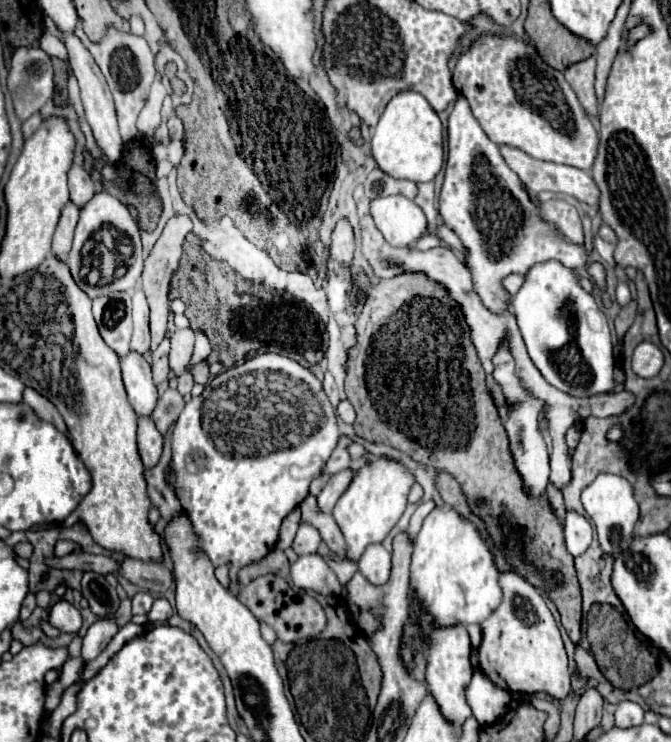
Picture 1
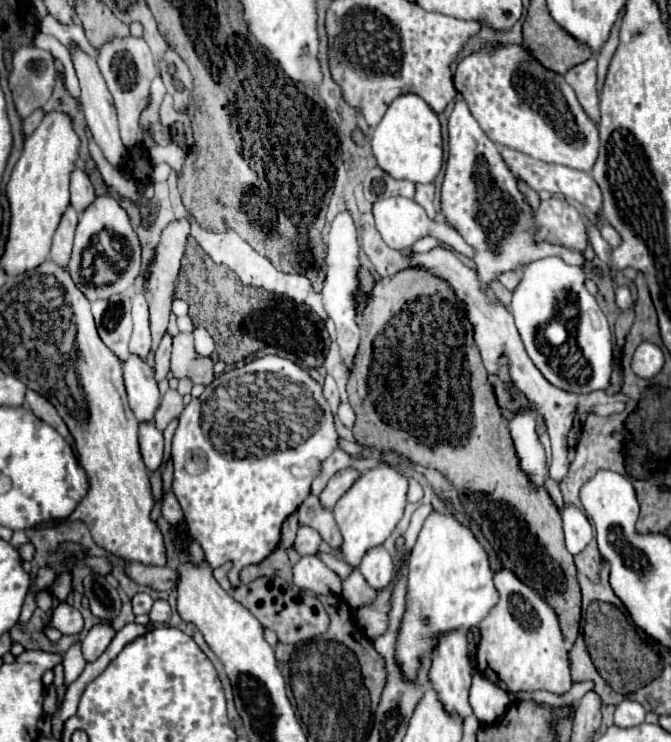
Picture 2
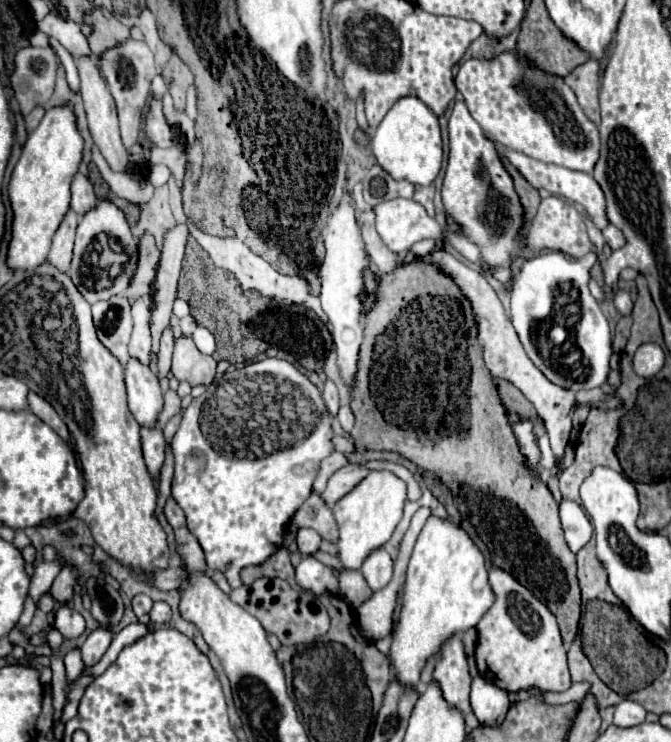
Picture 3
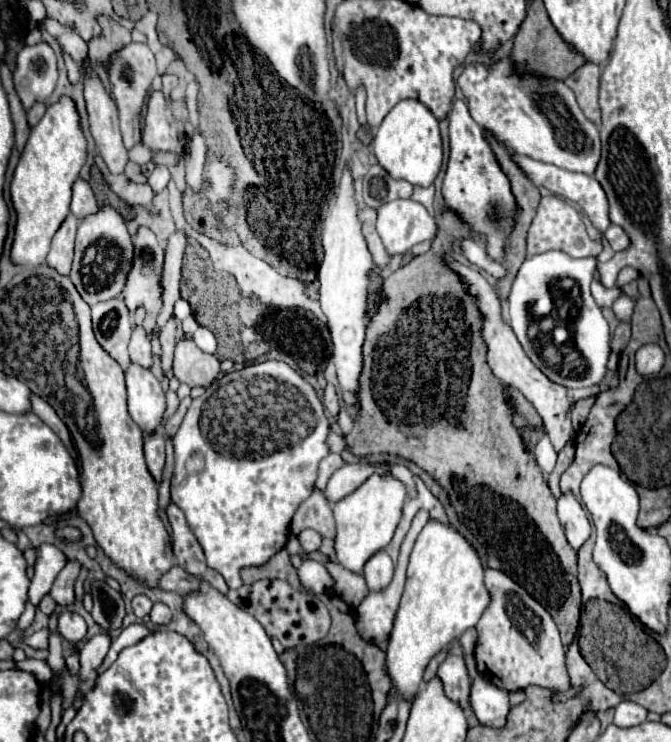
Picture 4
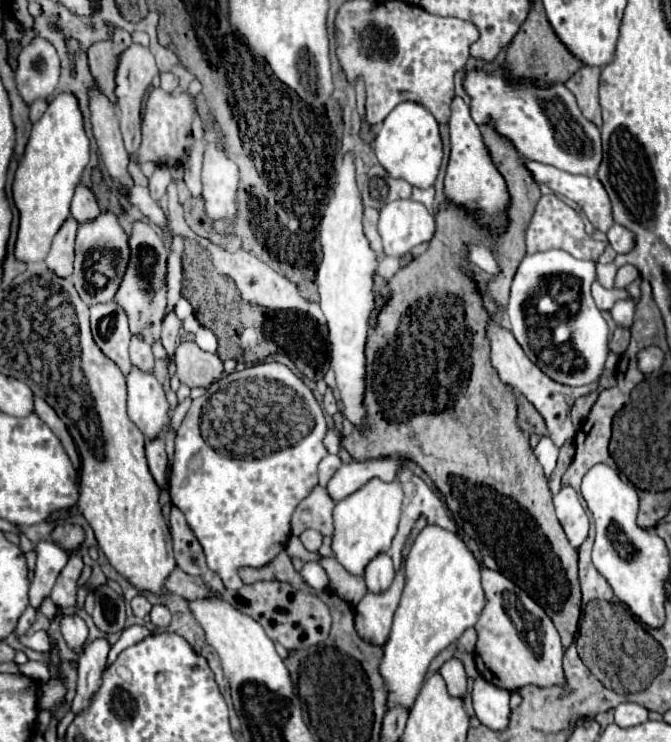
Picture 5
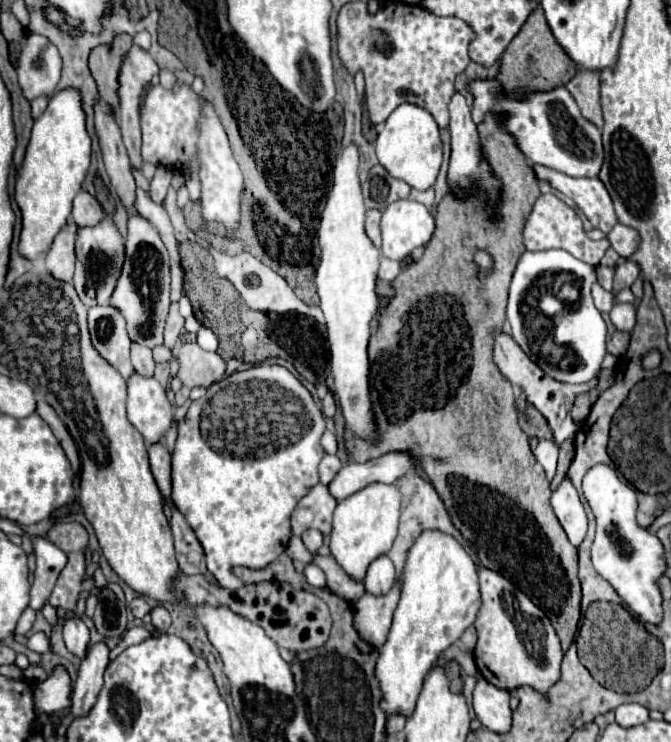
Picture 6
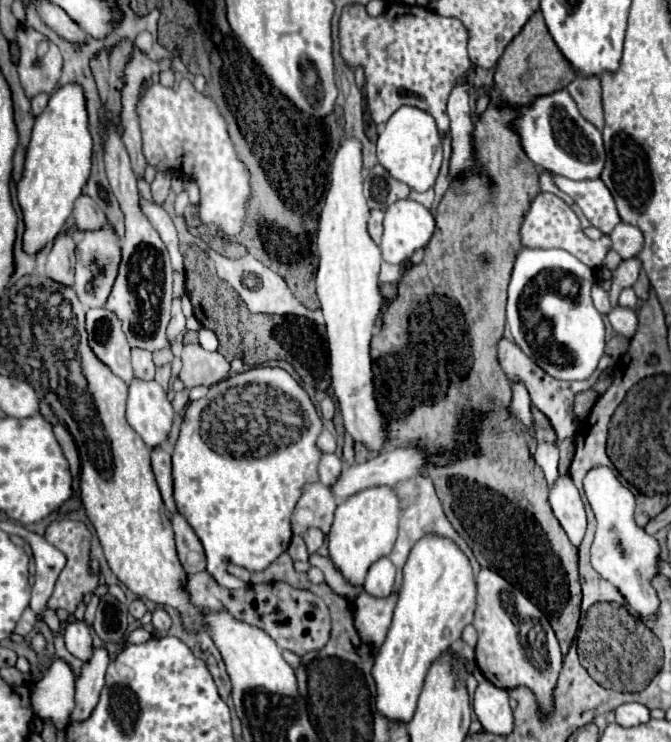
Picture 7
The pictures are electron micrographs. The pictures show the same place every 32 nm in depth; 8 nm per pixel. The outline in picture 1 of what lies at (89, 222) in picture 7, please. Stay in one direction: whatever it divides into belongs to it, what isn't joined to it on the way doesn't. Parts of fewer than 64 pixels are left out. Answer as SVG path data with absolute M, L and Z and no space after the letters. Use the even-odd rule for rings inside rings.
M76 164L72 166L72 170L68 172L68 186L70 186L70 200L78 208L82 208L94 196L92 180L90 180L88 172L82 166L76 166Z

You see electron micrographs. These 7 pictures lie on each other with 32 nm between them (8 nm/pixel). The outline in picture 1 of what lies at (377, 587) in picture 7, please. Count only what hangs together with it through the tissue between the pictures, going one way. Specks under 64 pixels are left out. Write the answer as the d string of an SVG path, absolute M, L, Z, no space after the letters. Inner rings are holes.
M372 544L366 548L364 556L358 562L358 570L374 586L384 586L390 580L392 556L382 544Z

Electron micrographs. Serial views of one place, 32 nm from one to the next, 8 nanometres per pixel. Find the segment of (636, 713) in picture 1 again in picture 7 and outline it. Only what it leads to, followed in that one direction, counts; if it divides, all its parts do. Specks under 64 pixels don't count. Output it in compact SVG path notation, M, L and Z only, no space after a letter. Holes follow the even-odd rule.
M630 702L616 708L616 722L620 726L638 726L650 720L650 710L644 704Z

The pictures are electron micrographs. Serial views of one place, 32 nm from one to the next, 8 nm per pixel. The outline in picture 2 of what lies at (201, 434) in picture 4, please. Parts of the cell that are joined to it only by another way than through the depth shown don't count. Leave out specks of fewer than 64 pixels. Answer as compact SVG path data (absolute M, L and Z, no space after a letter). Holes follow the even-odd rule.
M280 356L256 358L256 360L252 360L252 362L248 362L248 364L240 366L240 368L224 372L220 378L216 378L204 390L204 394L200 398L192 398L192 402L184 408L184 412L180 414L180 424L178 424L176 434L172 438L172 460L174 460L172 492L174 492L174 496L178 498L178 502L180 502L182 510L184 510L184 518L186 518L190 536L198 540L198 544L202 546L202 550L206 554L206 562L212 568L220 568L224 564L230 564L228 580L230 580L232 588L240 586L238 574L240 574L240 570L244 566L260 564L262 560L266 560L278 548L280 538L282 538L282 524L310 496L310 484L318 476L322 460L326 460L336 450L336 438L338 438L338 434L336 434L336 428L334 428L334 416L330 412L328 402L322 396L320 384L314 382L306 370L302 370L294 362L290 362L286 358L280 358Z

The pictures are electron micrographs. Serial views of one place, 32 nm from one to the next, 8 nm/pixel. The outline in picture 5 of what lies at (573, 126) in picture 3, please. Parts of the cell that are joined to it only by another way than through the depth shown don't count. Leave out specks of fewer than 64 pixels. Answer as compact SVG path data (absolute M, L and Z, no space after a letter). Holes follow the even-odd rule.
M500 68L496 74L468 74L464 78L464 88L472 98L470 112L474 122L486 124L490 120L524 158L570 174L596 176L602 162L600 130L590 120L584 120L572 92L564 84L554 84L550 88L510 84L504 80L504 68Z

